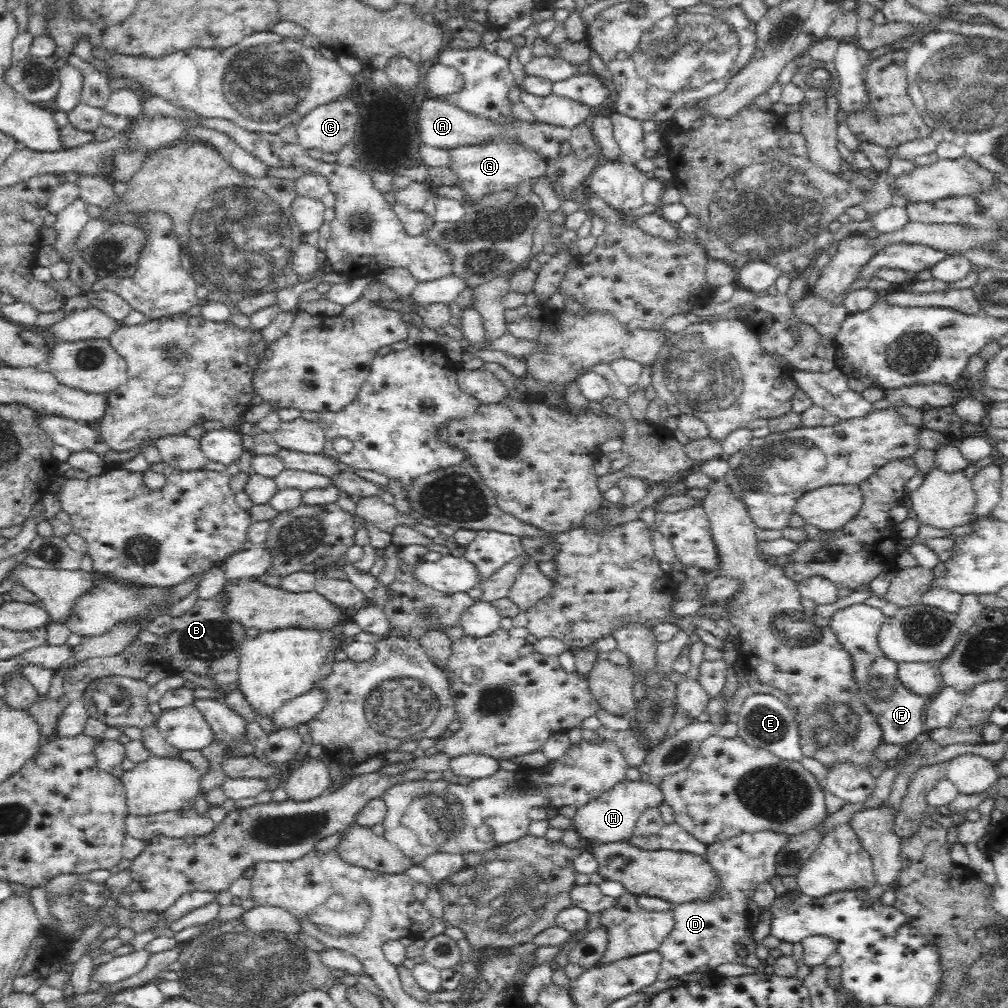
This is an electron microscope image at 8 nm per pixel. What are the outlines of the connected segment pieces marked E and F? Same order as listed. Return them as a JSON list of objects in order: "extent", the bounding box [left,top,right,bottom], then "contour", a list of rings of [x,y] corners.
[{"extent":[738,694,801,761],"contour":[[[758,694],[748,696],[739,712],[738,737],[754,748],[766,749],[782,760],[800,761],[801,736],[790,710],[775,696]]]},{"extent":[829,603,925,745],"contour":[[[863,603],[836,611],[829,618],[829,623],[837,636],[839,644],[842,644],[842,647],[849,653],[851,660],[853,660],[855,685],[859,688],[857,691],[859,700],[867,706],[867,712],[874,713],[879,726],[881,726],[882,738],[884,738],[885,743],[907,745],[916,738],[921,737],[920,732],[922,732],[923,728],[922,711],[924,711],[925,697],[910,693],[904,685],[899,683],[899,664],[885,656],[879,648],[878,633],[886,619],[880,609]]]}]

